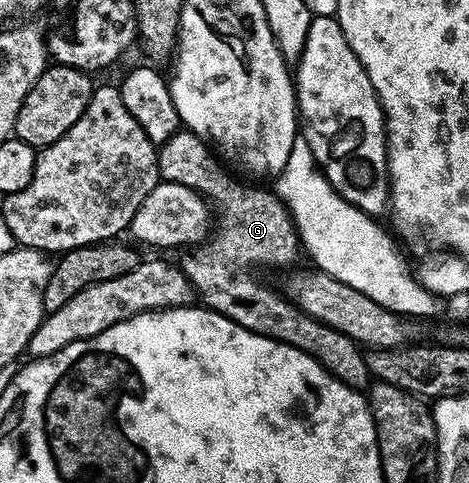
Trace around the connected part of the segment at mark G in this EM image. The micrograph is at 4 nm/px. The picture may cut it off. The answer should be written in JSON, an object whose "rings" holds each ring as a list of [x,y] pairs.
{"rings":[[[180,130],[176,134],[172,134],[172,138],[168,138],[160,145],[158,148],[158,174],[163,181],[171,180],[205,194],[216,209],[216,231],[205,242],[191,247],[185,253],[187,256],[180,261],[182,272],[194,285],[197,299],[210,311],[220,312],[232,322],[236,322],[256,334],[304,350],[304,354],[316,358],[316,362],[320,362],[320,366],[324,366],[324,370],[328,370],[349,388],[365,389],[371,383],[372,377],[366,365],[366,352],[359,344],[352,338],[340,334],[340,330],[332,330],[332,326],[312,318],[306,312],[301,312],[293,302],[286,299],[281,291],[273,292],[268,285],[261,284],[250,273],[249,264],[291,263],[290,265],[293,265],[295,263],[293,260],[297,258],[298,252],[300,256],[298,227],[295,226],[294,219],[290,217],[290,211],[286,208],[286,203],[279,198],[277,191],[270,189],[269,192],[266,189],[269,187],[255,186],[253,183],[250,183],[251,185],[241,184],[240,181],[233,180],[229,176],[231,173],[224,167],[223,161],[212,151],[211,145],[189,130]]]}

